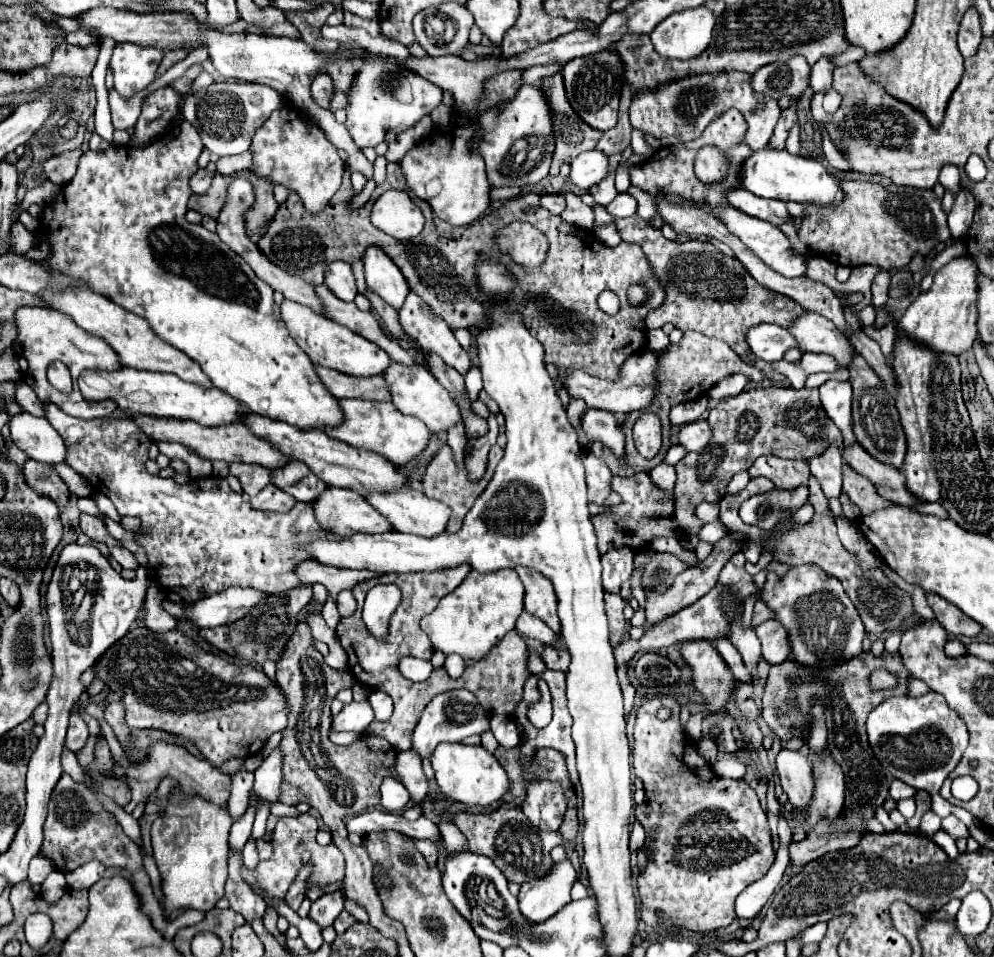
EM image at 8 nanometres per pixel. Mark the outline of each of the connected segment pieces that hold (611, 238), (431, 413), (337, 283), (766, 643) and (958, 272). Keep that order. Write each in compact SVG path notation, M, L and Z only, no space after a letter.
M610 223L610 225L596 225L594 227L594 233L596 233L596 237L604 243L604 245L618 245L622 239L620 239L620 233L618 233L618 229L616 229L616 225L614 223Z
M392 361L392 367L384 375L390 391L392 391L392 401L394 405L404 413L404 415L414 415L426 423L426 427L440 435L448 433L454 425L464 425L464 419L460 415L460 407L456 399L450 397L450 393L422 367L400 367L400 363Z
M342 261L330 263L326 269L326 287L342 301L354 301L356 297L356 279L352 273L352 267Z
M770 619L770 621L762 623L756 629L756 635L758 635L760 643L762 643L762 655L770 665L782 663L790 655L788 633L782 627L782 623L778 623L776 619Z
M962 255L940 267L934 275L932 287L920 295L898 321L898 329L902 329L908 337L928 345L940 353L960 355L968 351L978 337L976 321L978 321L978 263L970 255Z

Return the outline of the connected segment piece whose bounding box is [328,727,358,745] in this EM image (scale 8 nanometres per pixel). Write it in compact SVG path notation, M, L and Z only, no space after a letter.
M330 727L328 735L336 745L350 745L354 739L358 739L356 733L338 733L338 731L332 731L332 727Z

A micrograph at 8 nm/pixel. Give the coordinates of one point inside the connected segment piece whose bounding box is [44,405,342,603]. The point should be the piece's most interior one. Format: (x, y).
(204, 538)

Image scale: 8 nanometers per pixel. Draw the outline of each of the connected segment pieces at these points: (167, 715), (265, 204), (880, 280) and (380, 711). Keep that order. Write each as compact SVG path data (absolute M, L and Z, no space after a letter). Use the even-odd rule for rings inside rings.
M130 629L102 659L96 663L96 675L114 691L122 689L126 695L126 723L130 729L160 729L176 737L184 737L198 747L202 757L214 767L230 759L248 759L258 755L264 741L276 731L282 731L288 723L288 701L276 681L268 679L264 671L256 667L238 667L226 659L200 649L190 637L180 631L156 633L150 629Z
M244 171L240 173L244 175L246 179L252 179L252 185L254 185L254 205L250 207L250 211L244 213L244 223L246 223L246 233L248 237L258 243L258 239L264 235L266 227L270 225L274 213L278 211L278 203L274 201L274 195L272 195L272 187L270 183L258 179L256 175L252 175L250 171Z
M880 271L874 281L872 281L872 305L882 307L888 299L888 285L890 285L890 275L888 271Z
M372 691L370 697L368 697L372 709L374 709L374 715L378 721L386 719L392 715L392 699L390 695L386 695L384 691Z

